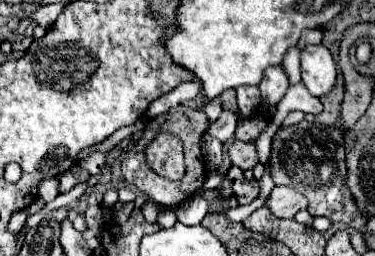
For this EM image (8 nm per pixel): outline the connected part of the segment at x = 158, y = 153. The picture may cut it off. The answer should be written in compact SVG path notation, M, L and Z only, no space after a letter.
M160 132L148 146L146 146L146 162L156 173L169 178L180 180L184 176L184 156L182 156L182 142L176 134Z

